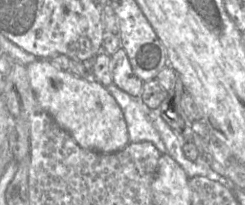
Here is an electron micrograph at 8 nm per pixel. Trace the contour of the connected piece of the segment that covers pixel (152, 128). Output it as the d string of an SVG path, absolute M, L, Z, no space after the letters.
M111 84L106 87L108 92L114 97L120 106L128 128L129 140L131 143L150 142L163 154L169 154L186 172L189 179L195 176L208 176L208 167L204 167L188 159L183 152L184 140L177 134L160 116L158 109L145 107L139 98L134 98L125 91Z

